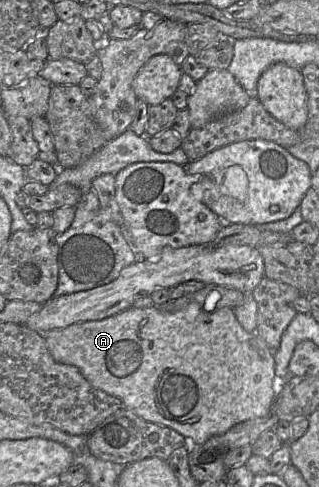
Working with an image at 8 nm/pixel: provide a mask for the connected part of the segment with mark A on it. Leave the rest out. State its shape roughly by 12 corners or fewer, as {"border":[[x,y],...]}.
{"border":[[131,307],[43,335],[197,444],[266,416],[274,351],[228,307]]}

